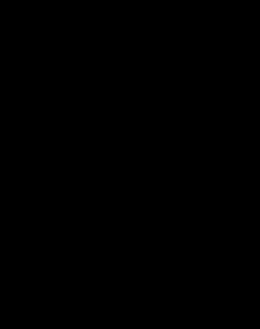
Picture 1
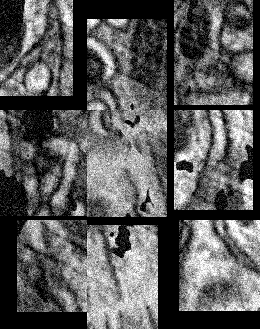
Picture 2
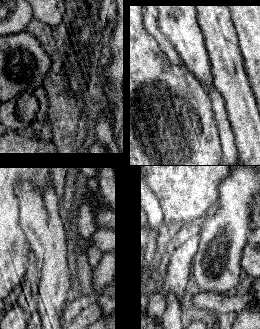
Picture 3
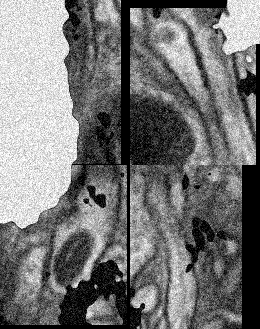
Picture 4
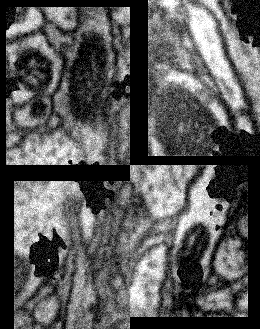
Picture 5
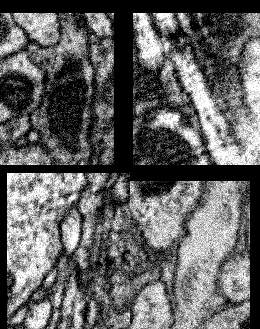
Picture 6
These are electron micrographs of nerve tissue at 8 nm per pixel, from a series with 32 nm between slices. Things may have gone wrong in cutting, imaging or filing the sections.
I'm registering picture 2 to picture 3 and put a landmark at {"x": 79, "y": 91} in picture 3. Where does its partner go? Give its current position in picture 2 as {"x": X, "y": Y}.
{"x": 147, "y": 97}

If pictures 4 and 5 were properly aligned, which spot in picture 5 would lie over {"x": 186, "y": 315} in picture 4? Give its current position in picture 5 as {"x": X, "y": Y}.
{"x": 85, "y": 328}

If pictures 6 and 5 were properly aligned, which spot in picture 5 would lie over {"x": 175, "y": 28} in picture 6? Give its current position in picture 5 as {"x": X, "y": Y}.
{"x": 197, "y": 1}

